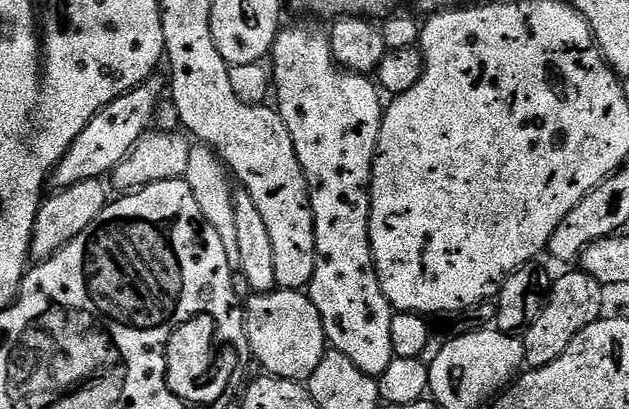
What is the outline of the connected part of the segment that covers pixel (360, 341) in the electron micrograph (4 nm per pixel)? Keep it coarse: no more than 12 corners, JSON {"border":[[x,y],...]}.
{"border":[[287,26],[271,82],[315,220],[326,343],[378,379],[369,239],[383,94]]}

